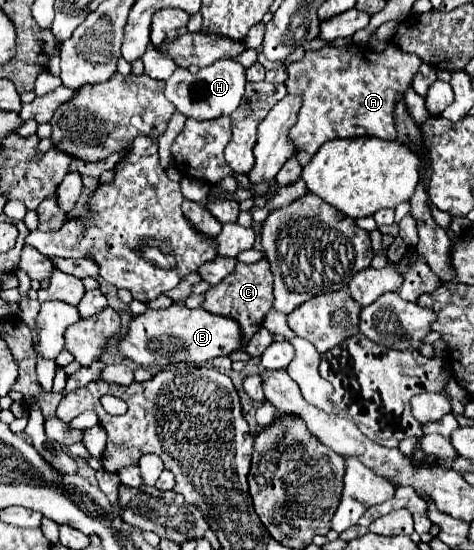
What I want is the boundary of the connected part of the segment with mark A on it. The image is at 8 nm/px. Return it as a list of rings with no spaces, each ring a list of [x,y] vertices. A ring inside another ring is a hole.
[[[390,44],[384,52],[360,48],[359,53],[349,46],[324,46],[316,52],[306,52],[300,62],[288,64],[286,88],[304,98],[298,120],[290,128],[292,142],[312,156],[324,142],[334,138],[374,136],[396,140],[394,106],[398,96],[412,84],[420,64],[418,56],[402,52],[396,44]]]

